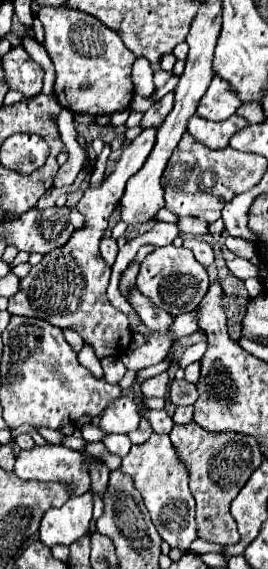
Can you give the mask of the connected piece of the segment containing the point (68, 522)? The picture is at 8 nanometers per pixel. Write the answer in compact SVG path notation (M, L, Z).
M92 494L70 498L60 508L50 508L40 522L40 540L48 548L56 544L70 546L80 536L88 534L92 520Z

